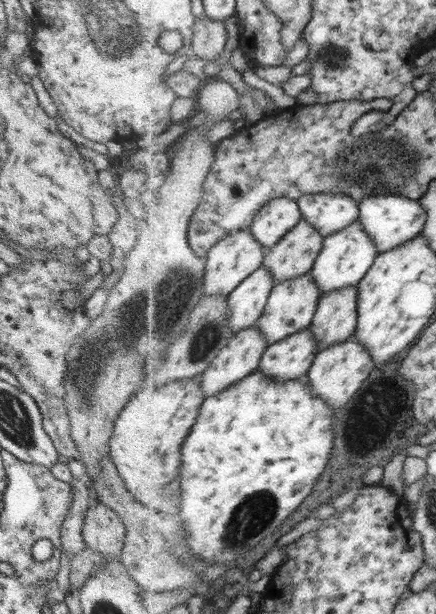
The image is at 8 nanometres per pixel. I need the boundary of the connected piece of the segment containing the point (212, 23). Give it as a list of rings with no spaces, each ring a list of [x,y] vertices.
[[[201,16],[195,23],[195,36],[193,37],[193,53],[204,58],[210,63],[224,51],[222,47],[216,47],[216,43],[222,43],[228,39],[226,27],[220,20],[212,20]]]

